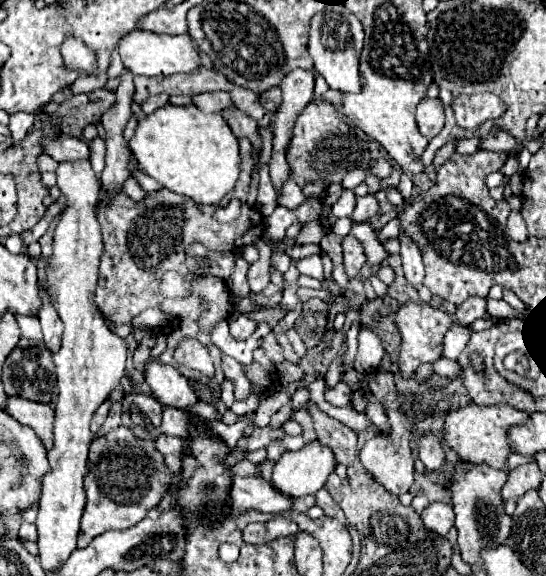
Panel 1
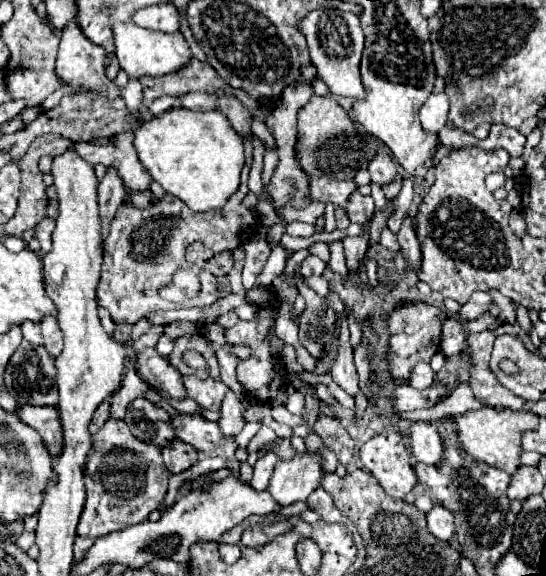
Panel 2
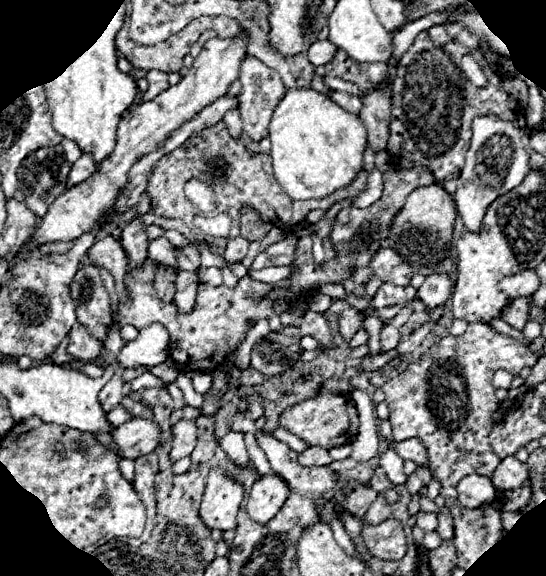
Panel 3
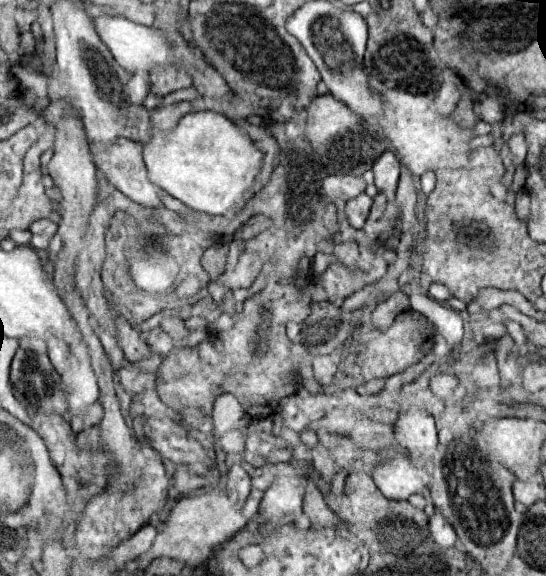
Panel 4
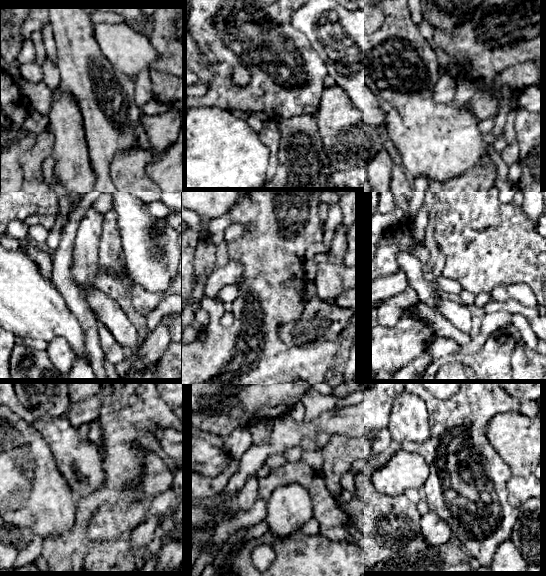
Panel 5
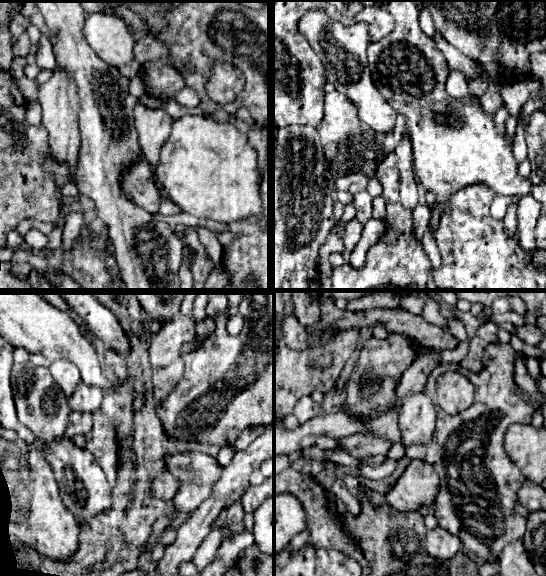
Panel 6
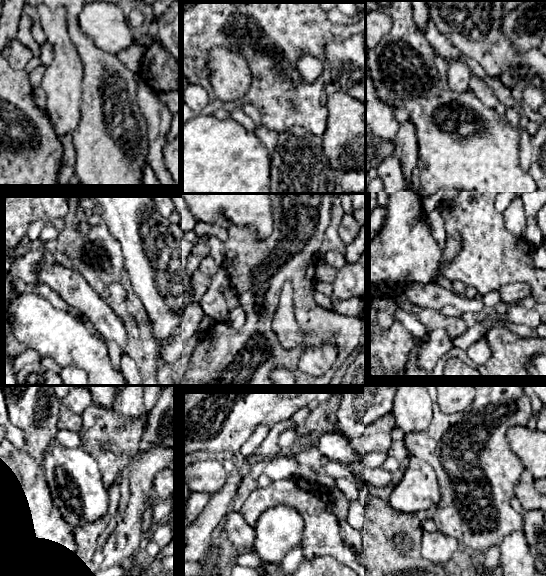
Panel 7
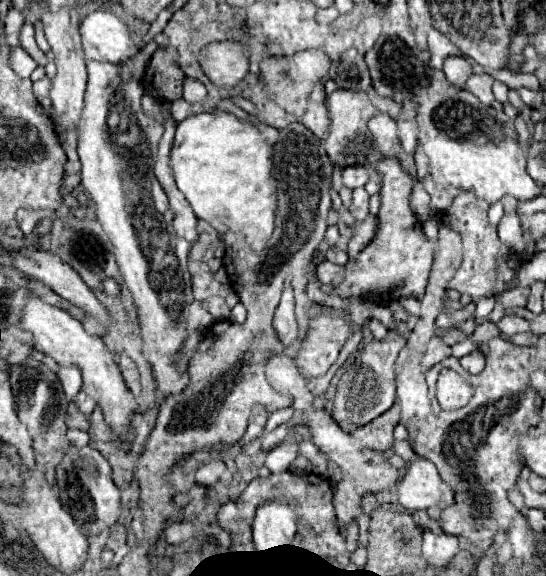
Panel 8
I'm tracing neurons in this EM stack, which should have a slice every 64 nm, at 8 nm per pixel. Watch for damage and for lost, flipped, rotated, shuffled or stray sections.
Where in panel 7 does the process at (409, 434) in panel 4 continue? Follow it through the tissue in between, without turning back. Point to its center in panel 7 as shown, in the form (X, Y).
(413, 409)

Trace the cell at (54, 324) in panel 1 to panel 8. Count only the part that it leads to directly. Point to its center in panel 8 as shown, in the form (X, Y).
(71, 380)

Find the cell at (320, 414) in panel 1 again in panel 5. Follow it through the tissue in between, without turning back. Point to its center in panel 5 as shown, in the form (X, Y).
(341, 452)

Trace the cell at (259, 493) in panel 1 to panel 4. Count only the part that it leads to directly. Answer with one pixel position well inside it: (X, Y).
(201, 524)

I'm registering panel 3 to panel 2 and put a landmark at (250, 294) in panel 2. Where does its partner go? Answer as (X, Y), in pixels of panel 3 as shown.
(253, 275)

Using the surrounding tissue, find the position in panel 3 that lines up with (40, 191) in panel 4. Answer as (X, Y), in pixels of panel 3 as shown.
(183, 52)

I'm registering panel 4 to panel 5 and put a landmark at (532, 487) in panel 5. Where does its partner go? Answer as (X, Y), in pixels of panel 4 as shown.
(538, 493)

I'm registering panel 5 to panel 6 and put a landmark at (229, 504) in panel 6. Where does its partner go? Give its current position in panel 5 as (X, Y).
(239, 497)

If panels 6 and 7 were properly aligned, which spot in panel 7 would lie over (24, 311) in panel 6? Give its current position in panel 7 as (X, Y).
(31, 310)

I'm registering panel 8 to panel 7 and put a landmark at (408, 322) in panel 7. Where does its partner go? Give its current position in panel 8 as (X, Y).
(401, 331)

